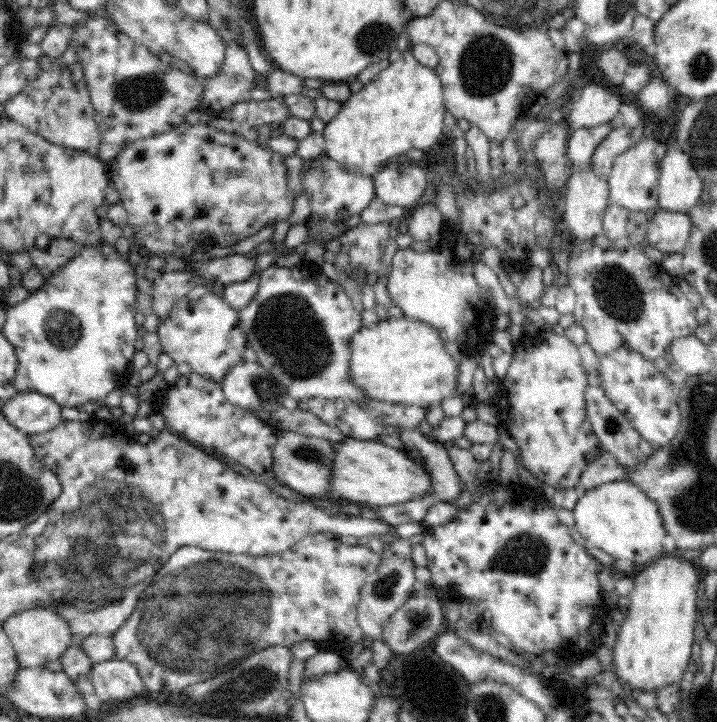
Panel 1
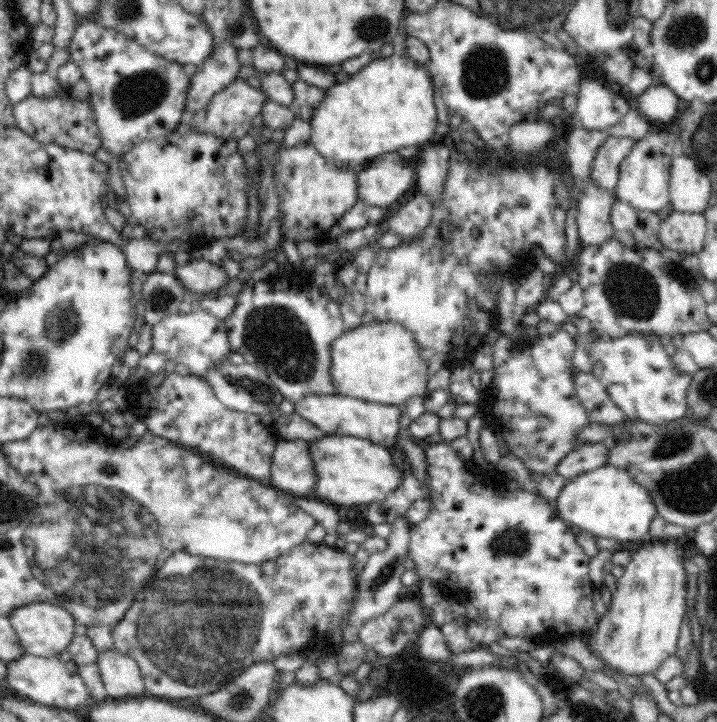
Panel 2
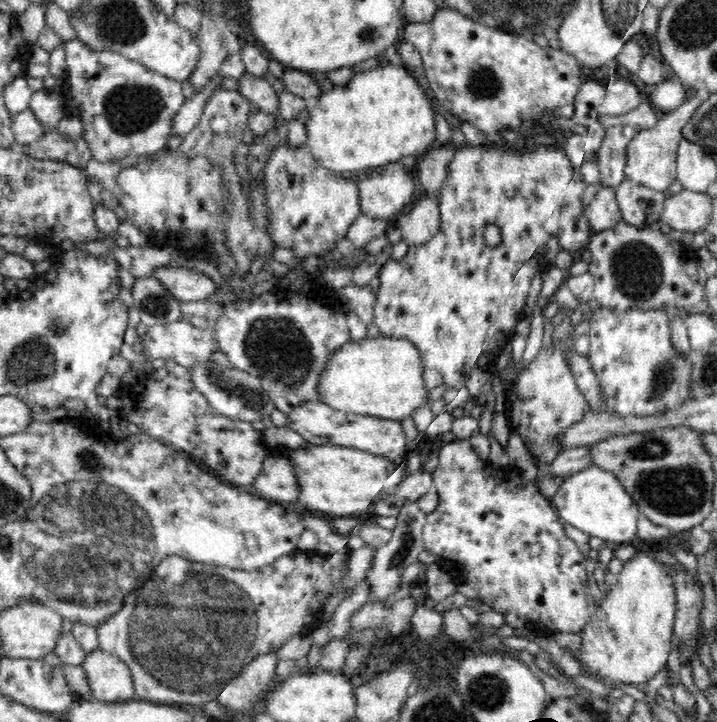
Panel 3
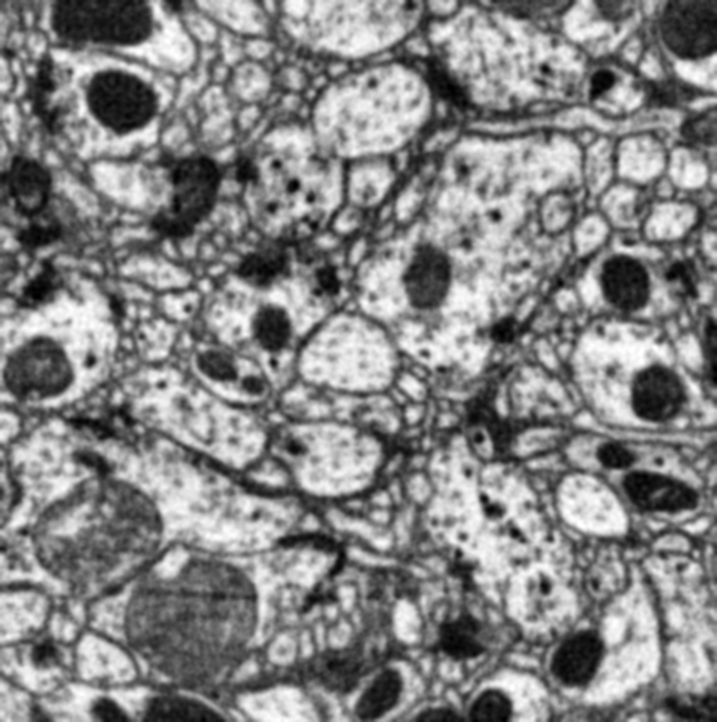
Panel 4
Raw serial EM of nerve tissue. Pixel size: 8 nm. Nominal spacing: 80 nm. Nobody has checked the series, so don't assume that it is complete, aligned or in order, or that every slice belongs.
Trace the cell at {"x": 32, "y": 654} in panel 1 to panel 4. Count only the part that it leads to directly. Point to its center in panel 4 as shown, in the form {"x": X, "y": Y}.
{"x": 17, "y": 616}

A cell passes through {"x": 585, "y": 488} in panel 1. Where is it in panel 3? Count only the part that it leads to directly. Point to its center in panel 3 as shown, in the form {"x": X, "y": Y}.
{"x": 569, "y": 462}

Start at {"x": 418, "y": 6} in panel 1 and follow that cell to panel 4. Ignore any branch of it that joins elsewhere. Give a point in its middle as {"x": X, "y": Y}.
{"x": 441, "y": 2}

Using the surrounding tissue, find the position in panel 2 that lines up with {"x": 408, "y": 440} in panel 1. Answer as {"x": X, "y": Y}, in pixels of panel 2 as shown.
{"x": 393, "y": 439}

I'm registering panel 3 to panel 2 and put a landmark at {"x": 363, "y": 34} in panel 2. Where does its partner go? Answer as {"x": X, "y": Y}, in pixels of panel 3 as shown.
{"x": 357, "y": 44}

